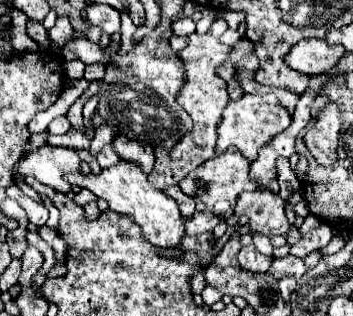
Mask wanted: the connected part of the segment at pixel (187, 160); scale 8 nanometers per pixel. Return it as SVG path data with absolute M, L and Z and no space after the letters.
M199 33L187 37L187 47L181 49L177 55L185 67L185 83L177 95L177 103L191 115L193 129L183 135L171 149L155 147L155 167L149 173L149 181L155 189L165 191L171 185L177 185L183 177L187 177L195 167L205 163L209 157L215 155L215 141L217 141L217 125L221 121L221 111L229 103L227 83L215 75L217 63L231 51L229 45L223 45L219 39Z

